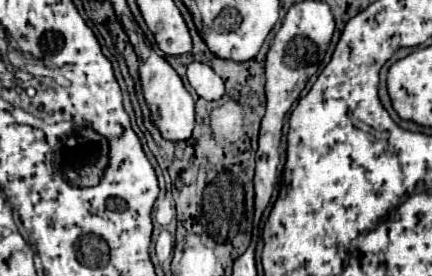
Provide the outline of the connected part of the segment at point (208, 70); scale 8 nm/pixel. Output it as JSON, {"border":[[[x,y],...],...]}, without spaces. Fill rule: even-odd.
{"border":[[[192,63],[188,67],[188,81],[194,87],[194,91],[210,101],[222,99],[224,95],[224,81],[214,73],[212,67],[204,63]]]}

